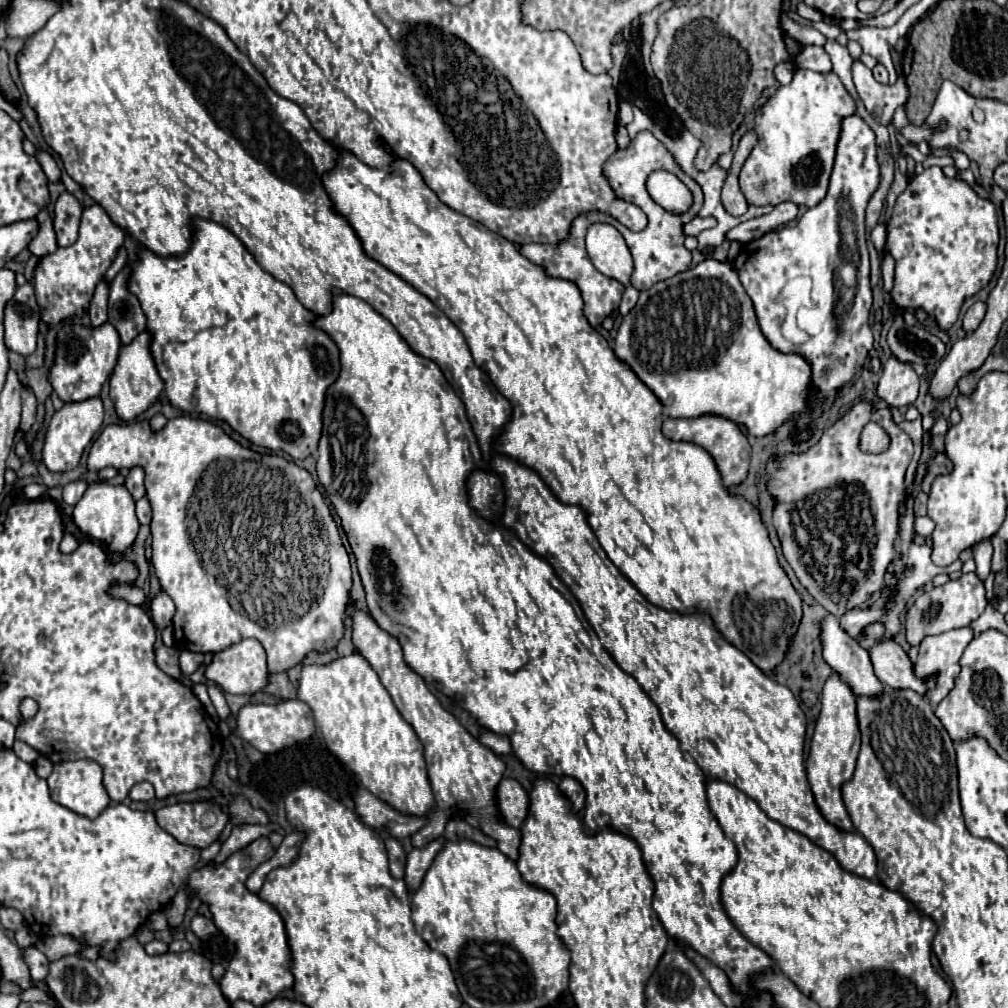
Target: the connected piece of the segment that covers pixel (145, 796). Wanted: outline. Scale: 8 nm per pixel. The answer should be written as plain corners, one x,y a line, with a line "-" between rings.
143,781
143,783
137,783
137,785
131,789
129,797
131,797
133,801
151,801
151,799
155,797
155,789
153,789
151,783

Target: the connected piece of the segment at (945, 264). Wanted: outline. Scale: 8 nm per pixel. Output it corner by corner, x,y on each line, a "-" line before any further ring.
929,167
917,175
899,195
889,221
887,249
895,259
895,281
891,299
901,309
923,309
937,325
947,331
959,317
967,297
979,293
993,277
997,267
997,209
989,199
979,197
963,179
945,177
939,167

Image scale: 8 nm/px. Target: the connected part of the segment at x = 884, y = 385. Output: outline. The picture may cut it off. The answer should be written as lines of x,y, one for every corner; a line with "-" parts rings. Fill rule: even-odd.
891,357
883,365
883,373
877,385
877,397
881,397
891,407
908,407
905,419
913,421
920,413
913,406
919,393
919,377
909,363
901,363
-
911,405
911,406
909,406

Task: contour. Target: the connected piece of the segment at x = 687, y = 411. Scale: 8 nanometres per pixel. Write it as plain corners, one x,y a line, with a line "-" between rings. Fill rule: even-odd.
705,259
673,279
659,281
651,289
641,291
637,305
623,317
613,351
663,403
665,417
719,415
745,425
749,435
761,437
803,411
809,395
811,367
803,357
795,353
783,355
769,345
731,261

